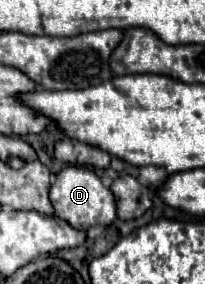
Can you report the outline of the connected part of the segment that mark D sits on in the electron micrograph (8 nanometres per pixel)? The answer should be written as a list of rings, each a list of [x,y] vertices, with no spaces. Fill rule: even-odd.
[[[84,166],[62,168],[50,188],[50,200],[56,210],[54,214],[78,230],[88,230],[92,226],[108,226],[116,218],[116,204],[112,192],[102,186],[100,178],[92,170]]]

